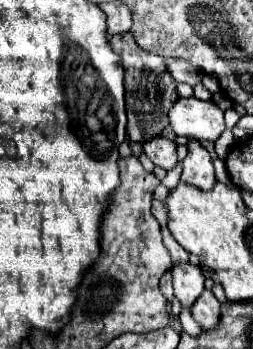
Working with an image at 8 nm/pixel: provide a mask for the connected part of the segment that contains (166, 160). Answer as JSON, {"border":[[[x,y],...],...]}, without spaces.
{"border":[[[156,137],[152,141],[146,141],[144,143],[144,153],[148,155],[148,159],[156,165],[156,167],[162,167],[166,171],[174,169],[176,163],[178,163],[178,157],[176,157],[176,143],[166,139],[166,137]]]}

